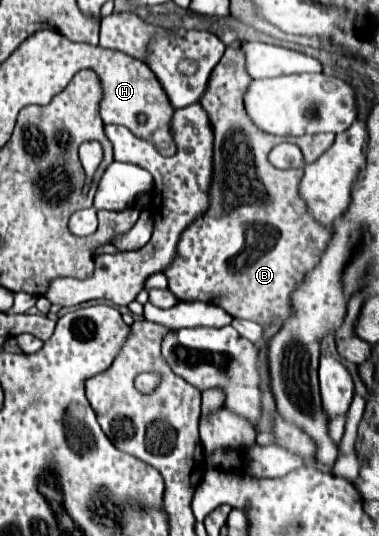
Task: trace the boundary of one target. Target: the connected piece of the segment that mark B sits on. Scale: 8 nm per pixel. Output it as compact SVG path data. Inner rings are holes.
M236 42L226 46L222 60L210 76L208 90L200 100L214 130L214 182L210 190L210 208L202 218L198 218L198 222L184 230L176 260L164 274L168 276L168 288L180 302L212 302L224 308L232 318L246 318L258 324L282 328L284 322L294 316L290 294L302 284L302 280L306 280L306 274L318 266L318 258L332 238L332 226L320 226L302 200L298 186L304 172L278 170L268 162L268 154L276 144L292 142L302 150L304 160L310 164L316 162L316 158L326 152L330 144L334 144L334 134L280 138L262 132L254 122L250 122L244 108L244 94L250 82L252 78L246 74L246 56L242 54L242 44Z

